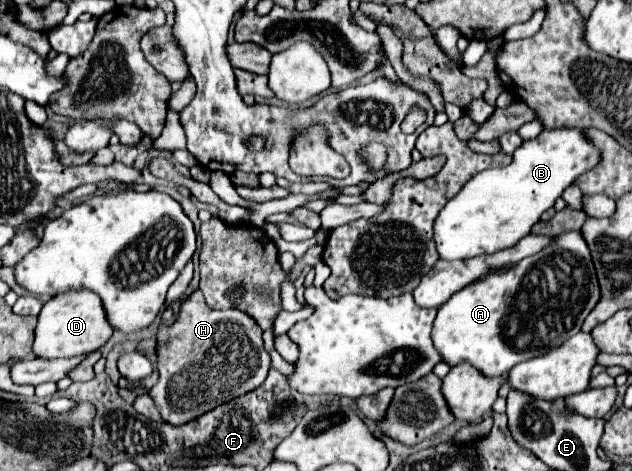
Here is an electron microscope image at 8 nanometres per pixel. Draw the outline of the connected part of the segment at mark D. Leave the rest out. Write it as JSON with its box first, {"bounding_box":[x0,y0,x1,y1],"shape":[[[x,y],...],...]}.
{"bounding_box":[33,290,113,358],"shape":[[[89,290],[67,292],[53,296],[39,312],[39,324],[35,330],[33,352],[39,358],[73,358],[79,354],[89,354],[99,350],[113,334],[113,328],[107,324],[105,308],[101,298]]]}

